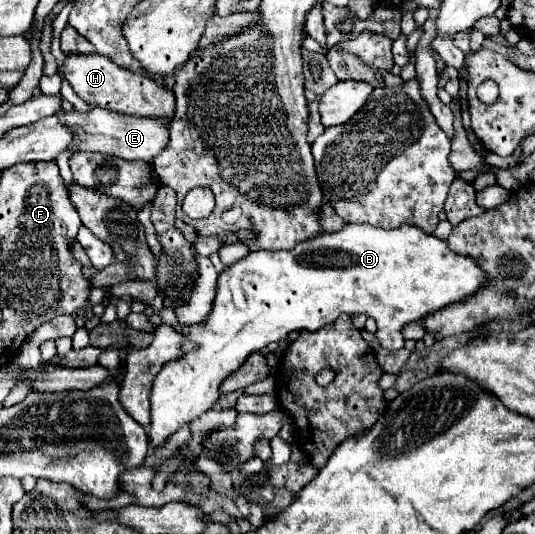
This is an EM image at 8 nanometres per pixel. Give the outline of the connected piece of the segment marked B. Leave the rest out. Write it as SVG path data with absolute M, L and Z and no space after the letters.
M350 223L338 233L322 233L290 251L254 251L220 273L218 295L214 299L214 311L210 313L210 319L206 319L206 323L200 327L178 327L190 341L198 343L200 349L184 353L182 357L166 363L166 367L156 375L150 399L152 425L148 437L152 445L160 445L184 423L208 411L220 397L218 385L222 383L222 379L236 371L246 355L260 351L268 343L286 339L290 331L318 331L320 327L338 319L340 313L366 313L368 317L376 319L376 339L380 347L400 349L404 347L402 325L410 321L420 321L430 313L444 309L446 305L464 301L476 295L488 283L490 279L486 271L476 263L476 259L454 253L446 241L428 235L420 227L412 225L386 231L380 227Z

